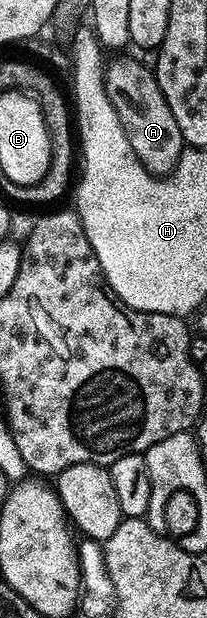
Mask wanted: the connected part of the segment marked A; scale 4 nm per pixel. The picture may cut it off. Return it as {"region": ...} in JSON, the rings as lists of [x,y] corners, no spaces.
{"region":[[[118,59],[104,71],[104,90],[112,101],[124,125],[128,145],[150,175],[167,177],[173,174],[184,150],[180,125],[168,109],[168,101],[158,84],[158,76],[134,59]]]}

